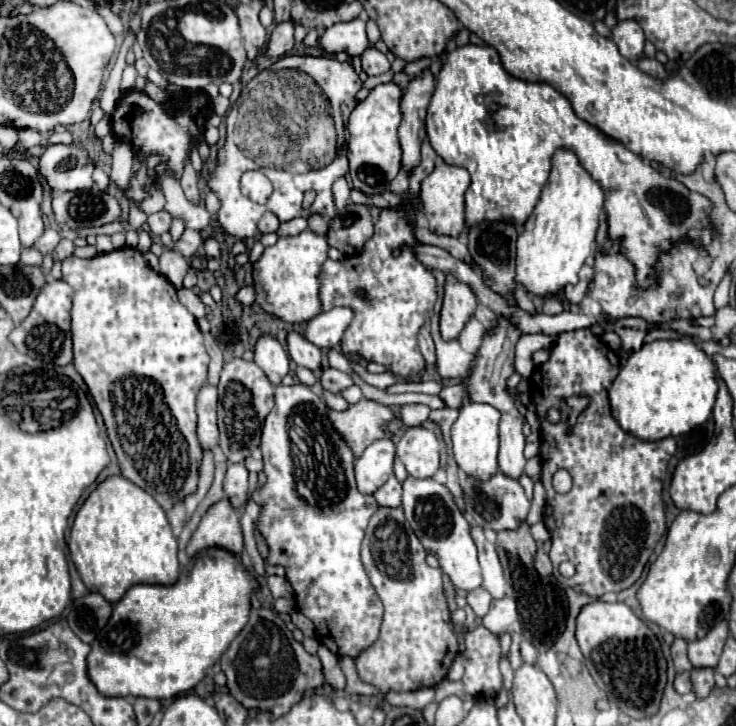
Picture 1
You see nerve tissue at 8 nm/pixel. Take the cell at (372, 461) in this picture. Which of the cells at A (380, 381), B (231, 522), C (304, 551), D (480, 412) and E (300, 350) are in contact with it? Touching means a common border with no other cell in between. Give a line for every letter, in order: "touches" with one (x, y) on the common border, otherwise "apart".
A: apart
B: apart
C: touches (356, 481)
D: apart
E: apart

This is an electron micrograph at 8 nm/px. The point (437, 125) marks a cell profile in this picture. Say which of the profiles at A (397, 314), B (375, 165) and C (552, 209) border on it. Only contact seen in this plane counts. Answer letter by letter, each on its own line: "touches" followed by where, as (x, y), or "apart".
A: touches (432, 147)
B: apart
C: touches (581, 165)

